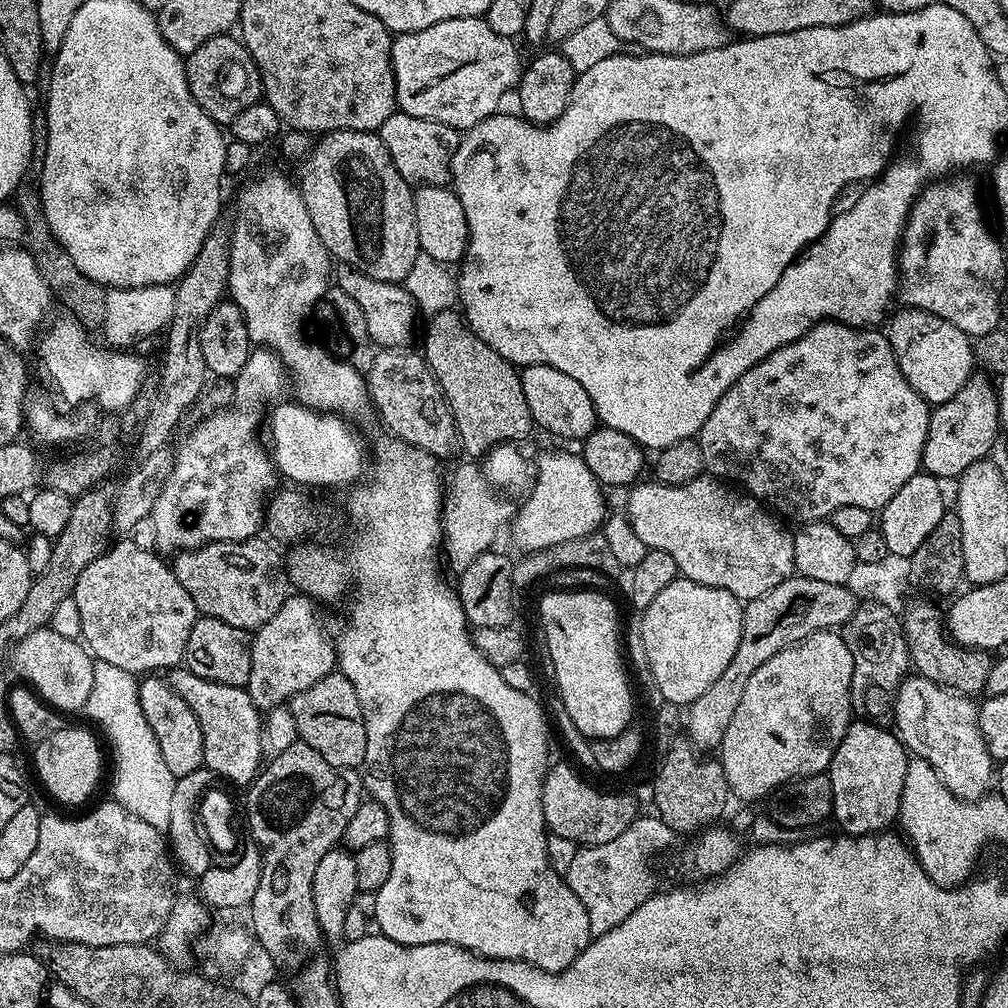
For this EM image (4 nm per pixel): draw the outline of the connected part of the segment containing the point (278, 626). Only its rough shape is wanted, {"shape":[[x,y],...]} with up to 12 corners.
{"shape":[[289,594],[252,636],[246,691],[287,705],[336,667],[317,601]]}

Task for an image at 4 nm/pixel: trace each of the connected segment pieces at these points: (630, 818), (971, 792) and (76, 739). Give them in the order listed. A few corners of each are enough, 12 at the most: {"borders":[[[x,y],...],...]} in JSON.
{"borders":[[[568,764],[544,775],[547,831],[605,844],[638,817],[624,792],[599,792]],[[912,674],[894,728],[960,800],[994,784],[978,704]],[[65,726],[35,745],[36,776],[84,804],[104,760],[95,731]]]}

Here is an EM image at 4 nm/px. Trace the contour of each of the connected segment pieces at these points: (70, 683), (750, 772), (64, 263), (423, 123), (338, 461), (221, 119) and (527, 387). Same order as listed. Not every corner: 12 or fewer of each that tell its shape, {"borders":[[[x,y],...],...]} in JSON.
{"borders":[[[51,626],[11,651],[10,668],[41,700],[79,713],[94,686],[80,640]],[[815,632],[762,662],[718,749],[760,800],[827,773],[854,658]],[[35,179],[14,207],[26,248],[57,301],[89,330],[103,329],[106,288],[66,254],[46,222]],[[397,110],[378,130],[409,186],[453,179],[457,129]],[[277,403],[277,473],[305,489],[347,489],[363,438],[339,414]],[[235,35],[186,57],[194,102],[221,126],[261,99],[260,71]],[[520,372],[532,422],[580,442],[597,428],[594,402],[570,374]]]}

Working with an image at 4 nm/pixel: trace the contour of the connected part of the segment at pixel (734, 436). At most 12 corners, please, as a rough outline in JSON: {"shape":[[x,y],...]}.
{"shape":[[875,327],[746,370],[704,467],[781,517],[884,508],[928,401]]}

